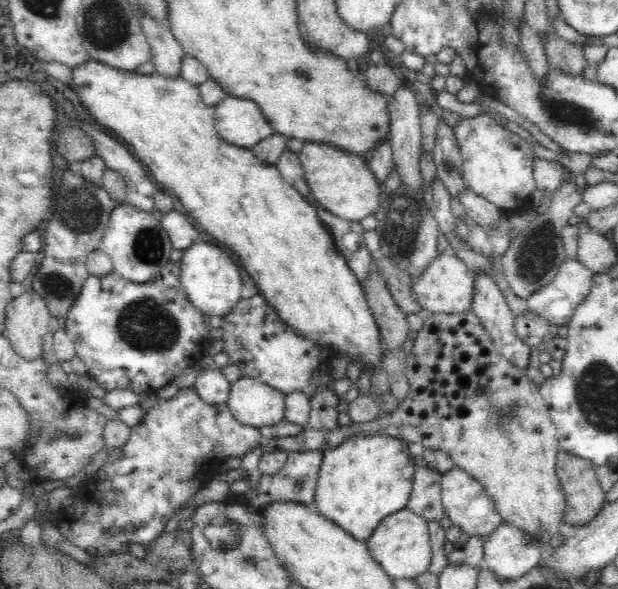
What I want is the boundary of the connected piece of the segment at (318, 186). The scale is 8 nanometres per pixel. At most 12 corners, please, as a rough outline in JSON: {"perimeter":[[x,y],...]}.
{"perimeter":[[305,141],[310,193],[350,222],[375,214],[383,186],[364,156]]}

